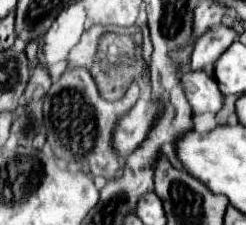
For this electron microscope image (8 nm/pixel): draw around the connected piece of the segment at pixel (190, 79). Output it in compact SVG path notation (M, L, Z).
M183 72L181 76L183 92L193 108L193 114L211 112L217 114L223 108L223 94L217 88L215 78L205 72Z

